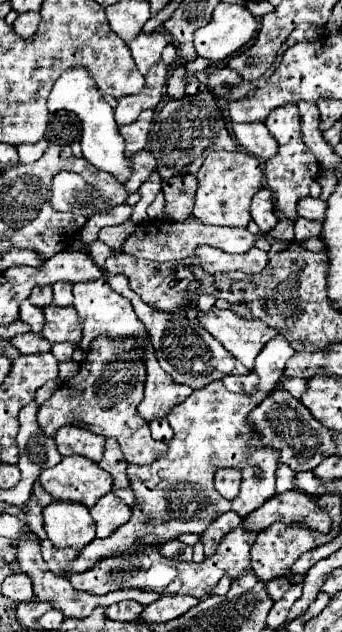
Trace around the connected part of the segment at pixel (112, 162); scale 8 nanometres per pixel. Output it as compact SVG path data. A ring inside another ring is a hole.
M75 66L65 70L53 84L53 90L47 100L47 108L51 110L71 110L79 116L83 134L81 134L81 148L83 148L83 158L87 158L91 164L95 164L99 170L111 172L121 184L129 180L131 174L131 164L125 158L125 140L121 138L117 124L113 120L113 108L103 100L101 90L97 88L93 76L85 66Z

